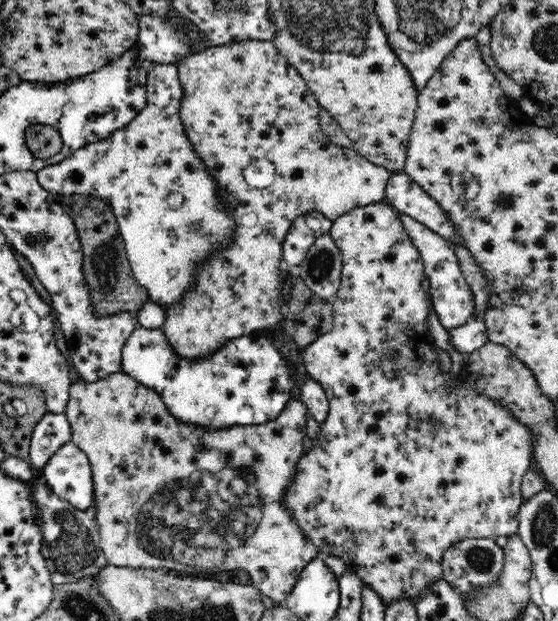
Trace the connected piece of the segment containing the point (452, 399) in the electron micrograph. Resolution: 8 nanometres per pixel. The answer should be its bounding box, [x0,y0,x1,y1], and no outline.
[282,200,532,605]

